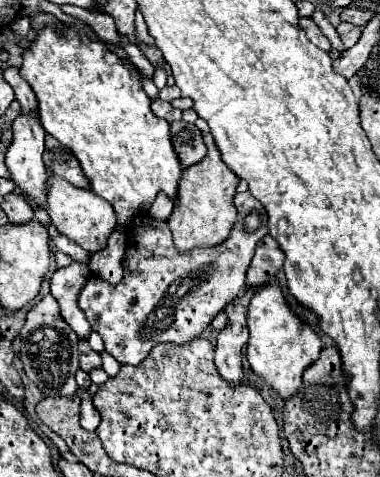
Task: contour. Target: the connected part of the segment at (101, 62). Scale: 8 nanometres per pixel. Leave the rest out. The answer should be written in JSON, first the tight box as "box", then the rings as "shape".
{"box":[19,26,183,226],"shape":[[[45,26],[25,48],[19,74],[27,80],[37,96],[43,130],[55,136],[63,146],[69,146],[89,178],[93,192],[113,206],[121,226],[125,226],[129,218],[137,216],[139,212],[147,212],[159,190],[175,200],[177,182],[183,168],[171,144],[169,122],[151,112],[151,100],[141,86],[139,74],[135,70],[127,70],[121,58],[111,52],[105,42],[99,38],[89,38],[77,26]]]}

